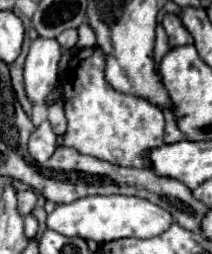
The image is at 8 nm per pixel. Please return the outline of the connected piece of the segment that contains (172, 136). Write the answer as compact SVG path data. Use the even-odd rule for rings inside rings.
M164 109L164 119L166 119L166 137L164 137L164 141L166 143L180 141L182 139L182 133L176 127L176 119L174 119L174 113L170 109Z

